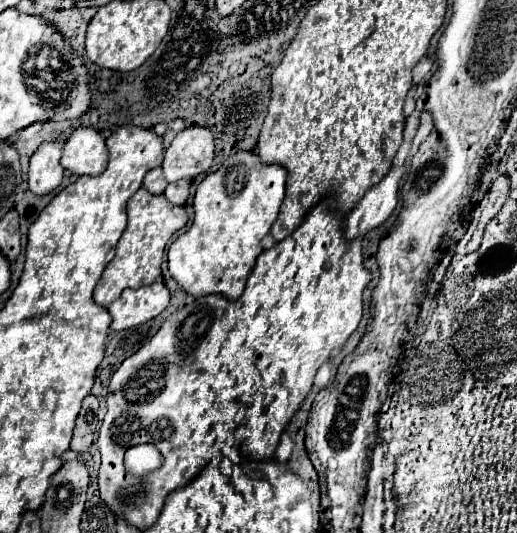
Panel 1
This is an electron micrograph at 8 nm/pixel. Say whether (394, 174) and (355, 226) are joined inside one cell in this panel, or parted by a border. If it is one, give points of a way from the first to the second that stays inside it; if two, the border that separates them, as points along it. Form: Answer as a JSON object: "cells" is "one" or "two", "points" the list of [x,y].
{"cells":"one","points":[[356,216]]}

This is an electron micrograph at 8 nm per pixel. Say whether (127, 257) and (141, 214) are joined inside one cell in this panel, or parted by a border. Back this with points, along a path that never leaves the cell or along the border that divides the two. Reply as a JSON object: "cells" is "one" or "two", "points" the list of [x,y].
{"cells":"one","points":[[138,236]]}

